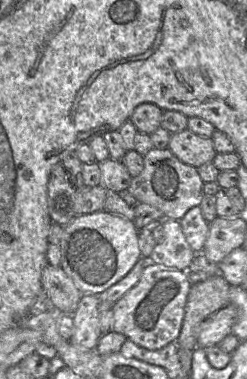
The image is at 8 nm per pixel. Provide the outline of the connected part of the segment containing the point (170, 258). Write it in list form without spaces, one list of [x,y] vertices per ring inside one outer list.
[[[163,217],[161,223],[162,240],[155,245],[148,260],[186,272],[197,253],[188,244],[178,220]]]

